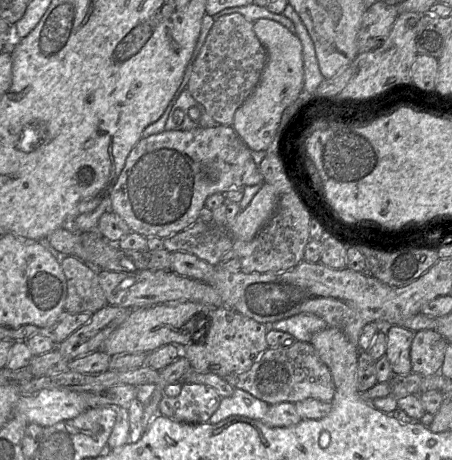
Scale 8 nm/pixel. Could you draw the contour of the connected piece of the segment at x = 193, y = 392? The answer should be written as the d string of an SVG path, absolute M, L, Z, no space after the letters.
M183 383L178 396L161 399L159 415L181 423L207 422L219 407L221 399L211 386Z

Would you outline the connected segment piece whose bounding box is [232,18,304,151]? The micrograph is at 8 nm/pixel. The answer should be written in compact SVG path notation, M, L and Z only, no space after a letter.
M261 18L253 29L267 52L267 62L260 80L244 103L236 110L232 127L252 151L270 150L284 110L300 95L304 87L302 44L296 34L272 19Z

